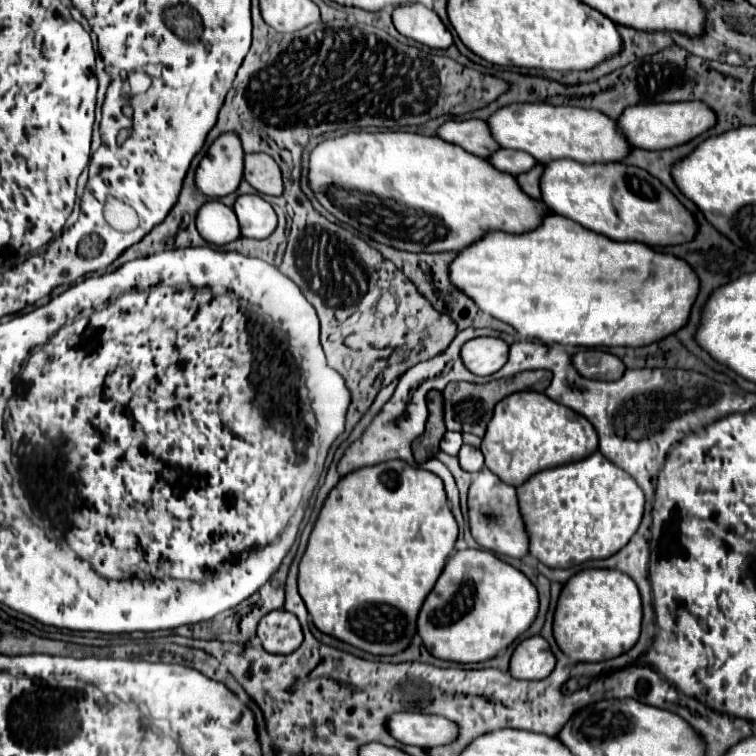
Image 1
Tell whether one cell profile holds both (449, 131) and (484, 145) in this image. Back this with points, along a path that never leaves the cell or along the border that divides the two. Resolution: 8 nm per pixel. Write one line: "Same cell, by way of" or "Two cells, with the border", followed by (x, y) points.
Same cell, by way of (467, 137)

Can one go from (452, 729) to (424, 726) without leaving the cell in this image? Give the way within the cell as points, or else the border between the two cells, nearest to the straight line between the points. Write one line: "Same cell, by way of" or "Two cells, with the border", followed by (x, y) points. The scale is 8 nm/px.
Same cell, by way of (436, 730)

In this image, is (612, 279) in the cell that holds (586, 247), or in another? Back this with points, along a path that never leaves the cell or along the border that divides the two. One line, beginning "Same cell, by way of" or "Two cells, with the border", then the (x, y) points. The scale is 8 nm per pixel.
Same cell, by way of (596, 267)

